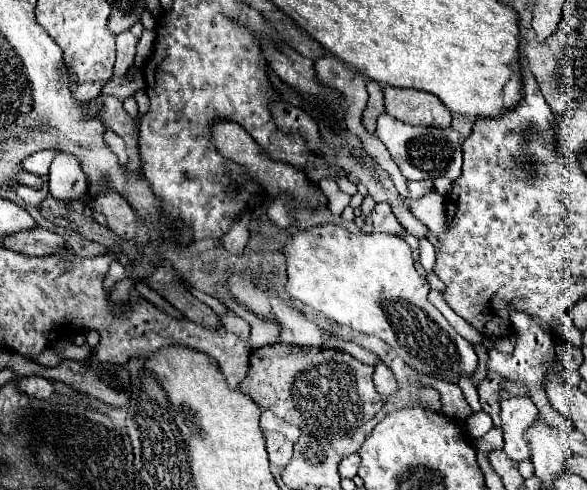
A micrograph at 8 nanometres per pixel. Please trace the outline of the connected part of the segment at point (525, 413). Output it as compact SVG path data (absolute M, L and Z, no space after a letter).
M513 397L501 401L501 421L505 433L503 451L511 459L525 461L531 457L531 449L525 439L525 433L537 421L537 417L539 411L529 397Z

